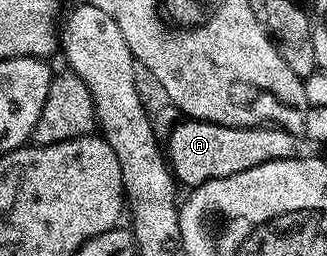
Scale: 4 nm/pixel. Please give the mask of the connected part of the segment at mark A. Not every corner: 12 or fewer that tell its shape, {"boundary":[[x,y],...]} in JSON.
{"boundary":[[184,119],[166,138],[181,186],[295,157],[293,134]]}

